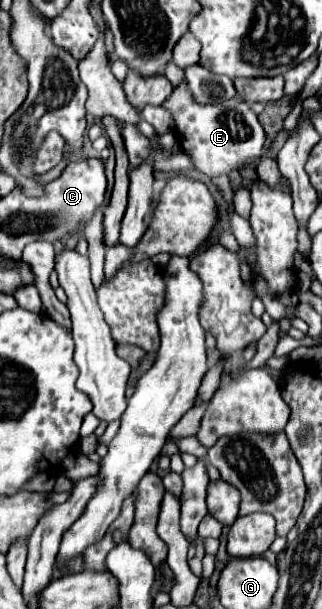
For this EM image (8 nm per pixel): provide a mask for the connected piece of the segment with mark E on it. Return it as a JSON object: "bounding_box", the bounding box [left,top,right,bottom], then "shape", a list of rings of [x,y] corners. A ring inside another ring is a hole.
{"bounding_box":[163,80,265,176],"shape":[[[187,80],[175,86],[169,100],[165,100],[163,108],[171,112],[175,120],[175,134],[185,152],[191,154],[195,168],[203,170],[207,176],[219,176],[229,172],[229,168],[235,168],[245,158],[261,156],[263,144],[265,144],[265,132],[255,116],[255,112],[249,108],[245,100],[235,96],[233,100],[223,100],[217,104],[197,104],[193,94],[189,92]]]}

